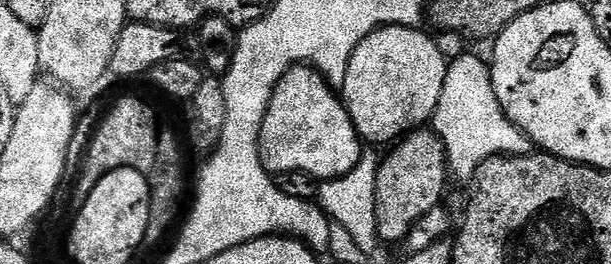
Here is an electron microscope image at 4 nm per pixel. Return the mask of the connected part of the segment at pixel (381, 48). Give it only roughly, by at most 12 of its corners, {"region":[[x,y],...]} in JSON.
{"region":[[409,26],[357,46],[339,94],[366,144],[424,128],[447,58]]}

